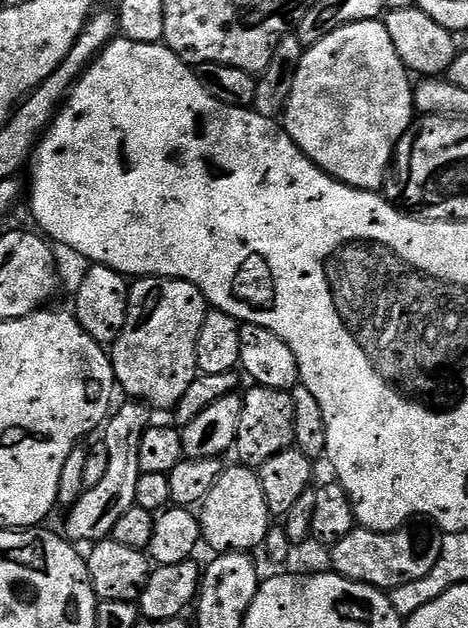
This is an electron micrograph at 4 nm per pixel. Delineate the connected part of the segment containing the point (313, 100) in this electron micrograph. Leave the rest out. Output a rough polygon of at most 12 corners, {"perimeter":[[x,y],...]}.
{"perimeter":[[384,21],[308,47],[283,125],[380,191],[415,121]]}

